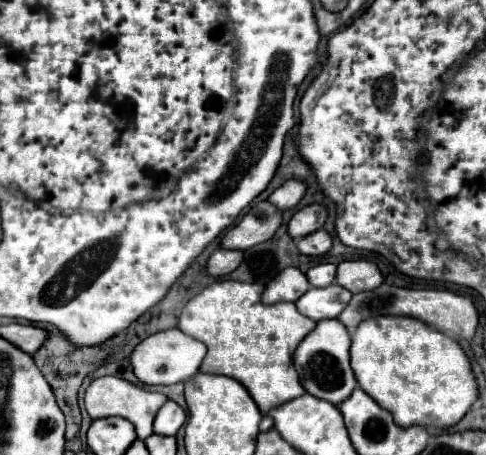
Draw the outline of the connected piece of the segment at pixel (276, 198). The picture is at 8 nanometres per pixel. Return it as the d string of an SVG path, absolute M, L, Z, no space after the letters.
M290 179L290 181L286 181L284 185L280 185L280 187L268 197L268 201L270 201L276 209L280 209L280 211L288 211L288 209L292 209L292 207L298 205L298 201L302 199L304 191L306 191L306 185L304 185L302 181Z

